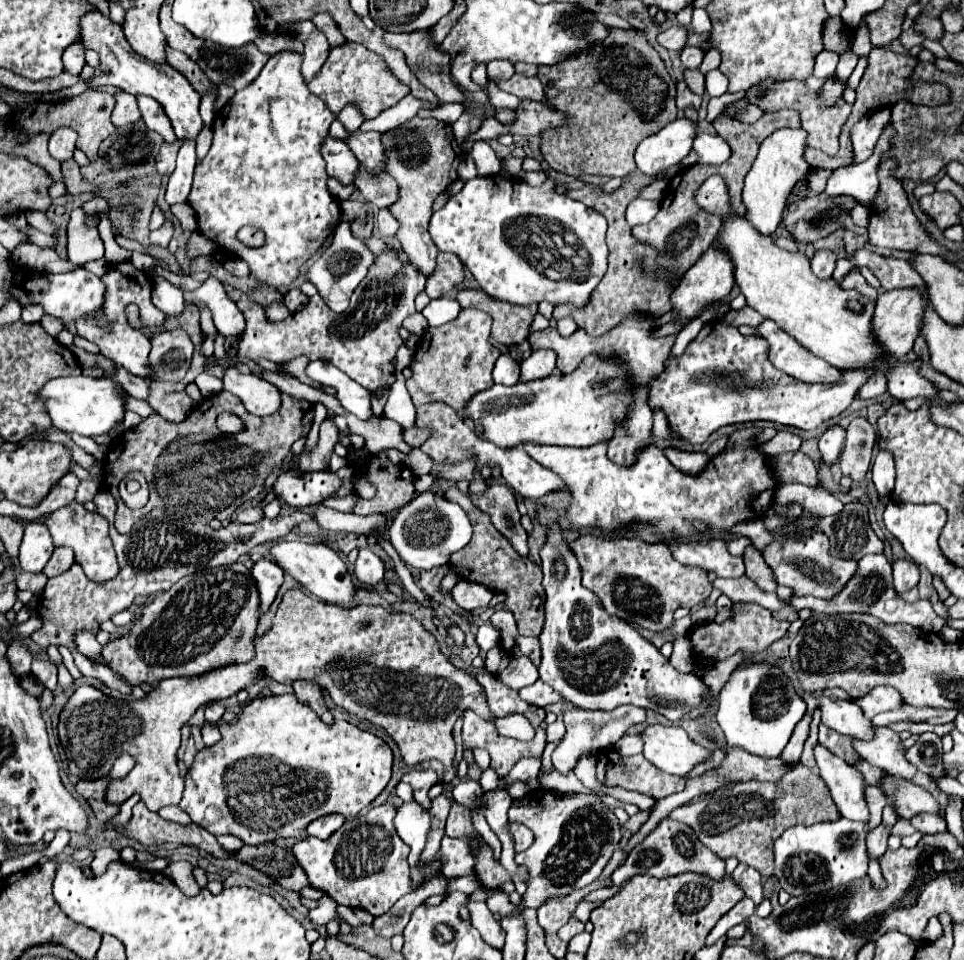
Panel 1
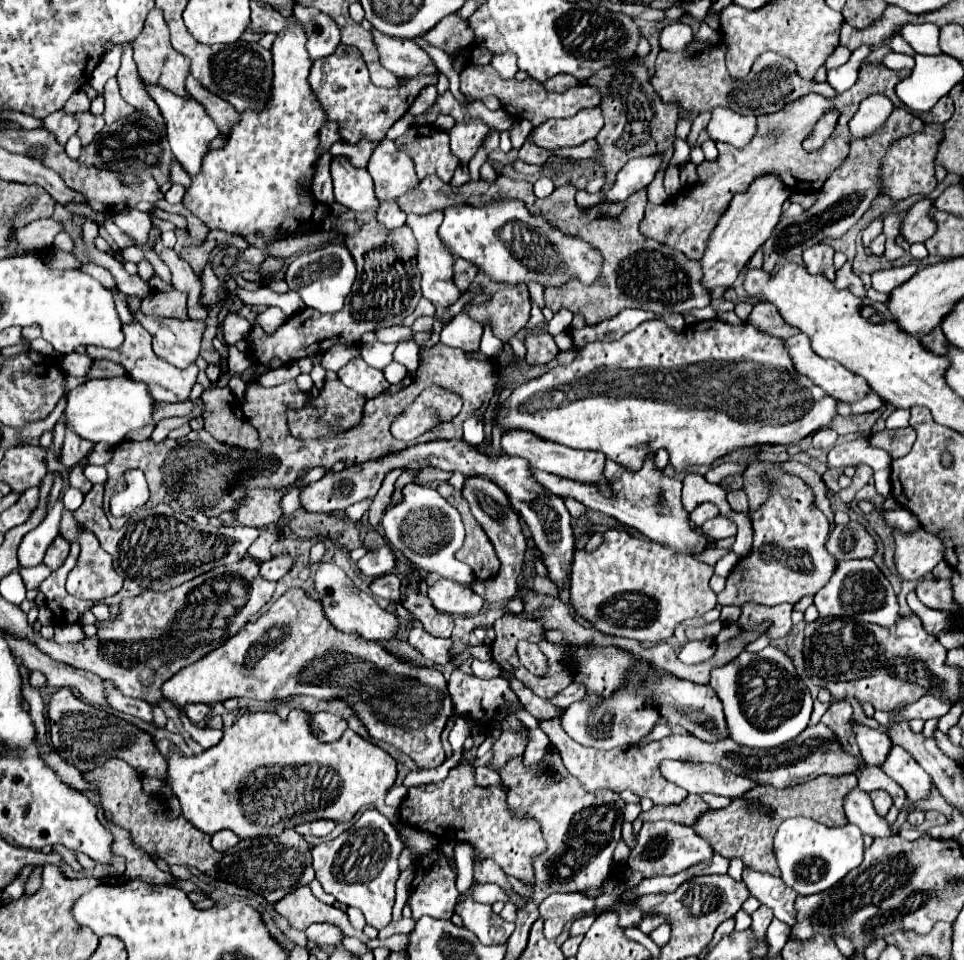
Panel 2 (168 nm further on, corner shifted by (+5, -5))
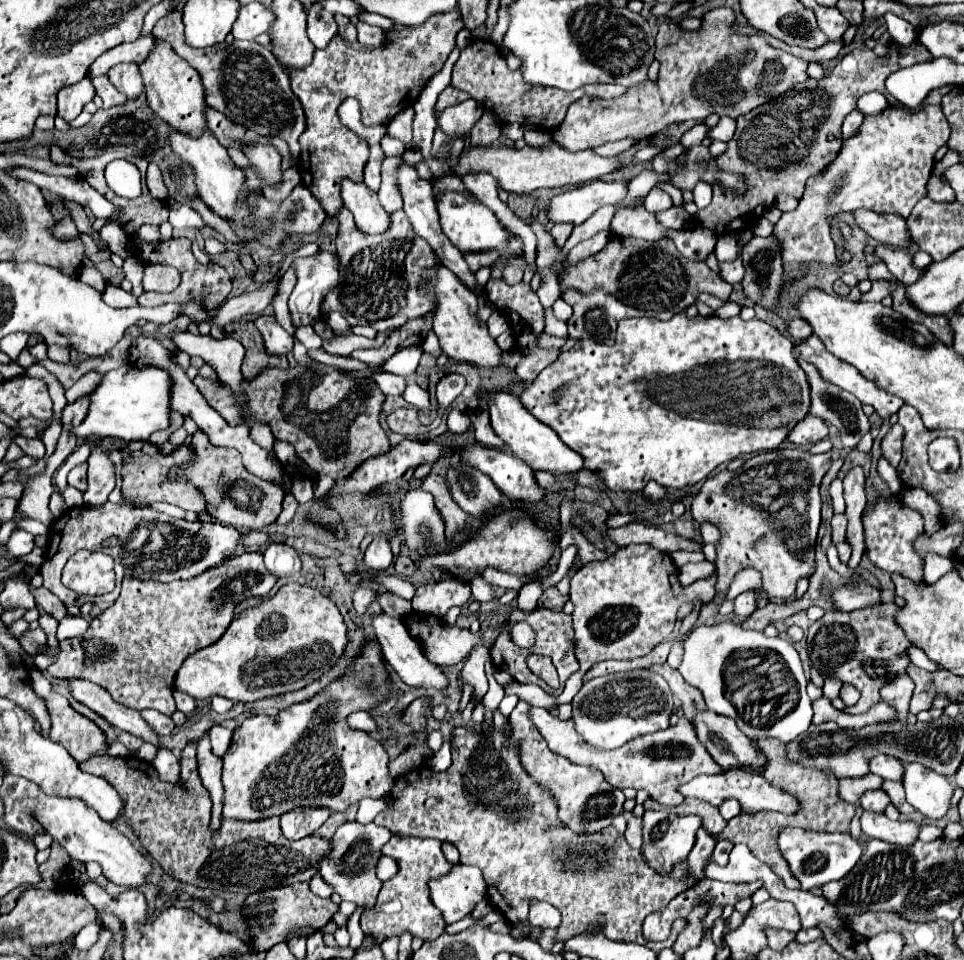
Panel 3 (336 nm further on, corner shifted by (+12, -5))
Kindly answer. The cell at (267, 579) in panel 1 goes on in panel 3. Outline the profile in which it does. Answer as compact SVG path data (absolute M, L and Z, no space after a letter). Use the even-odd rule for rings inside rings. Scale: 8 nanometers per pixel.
M281 542L269 544L269 548L265 548L263 552L263 558L265 558L267 572L277 578L287 578L301 570L301 560L297 550Z

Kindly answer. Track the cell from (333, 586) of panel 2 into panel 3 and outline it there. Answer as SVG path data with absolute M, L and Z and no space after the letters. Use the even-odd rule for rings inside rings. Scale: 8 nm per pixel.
M375 614L373 616L373 630L377 636L377 642L381 644L383 656L385 660L393 666L393 670L401 676L403 682L407 682L409 686L425 686L425 688L437 688L443 690L447 686L447 678L441 672L441 668L437 664L431 664L419 650L419 646L415 644L415 640L411 638L411 634L407 632L407 626L403 624L403 620L391 618L387 614Z

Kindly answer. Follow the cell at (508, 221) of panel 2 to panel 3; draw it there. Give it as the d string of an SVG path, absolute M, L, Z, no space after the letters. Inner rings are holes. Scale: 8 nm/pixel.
M443 192L443 196L439 196L437 210L439 210L439 222L443 228L443 234L461 252L497 252L499 260L501 260L507 252L515 252L523 246L521 236L517 236L509 228L505 228L497 220L497 216L477 200L463 200L461 202L459 194Z

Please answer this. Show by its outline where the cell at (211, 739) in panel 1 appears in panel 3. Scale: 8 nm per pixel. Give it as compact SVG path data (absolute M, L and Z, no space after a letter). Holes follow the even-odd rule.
M215 724L211 728L211 746L213 746L213 754L215 756L223 756L223 752L227 750L227 744L231 744L231 730Z

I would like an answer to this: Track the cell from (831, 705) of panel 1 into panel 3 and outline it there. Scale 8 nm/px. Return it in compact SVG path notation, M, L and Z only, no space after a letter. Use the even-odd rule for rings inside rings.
M877 754L869 760L869 768L873 774L881 776L883 780L899 780L899 776L903 774L903 764L887 754Z

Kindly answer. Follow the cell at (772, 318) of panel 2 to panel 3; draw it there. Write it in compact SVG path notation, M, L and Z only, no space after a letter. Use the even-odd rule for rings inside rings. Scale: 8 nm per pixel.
M801 318L789 320L789 322L785 324L785 328L787 328L787 332L789 332L795 340L805 340L807 336L811 336L811 326L809 326L805 320L801 320Z

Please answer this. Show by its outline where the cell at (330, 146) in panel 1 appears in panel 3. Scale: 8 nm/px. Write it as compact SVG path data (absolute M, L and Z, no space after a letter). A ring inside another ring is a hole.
M343 178L341 198L343 198L343 206L353 212L355 224L359 230L367 234L377 234L387 230L389 214L381 208L377 200L377 192L367 188L367 184Z

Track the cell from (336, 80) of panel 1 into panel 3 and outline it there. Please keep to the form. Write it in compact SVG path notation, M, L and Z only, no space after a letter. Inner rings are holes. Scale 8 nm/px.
M447 12L447 14L435 14L427 20L427 24L421 24L419 28L403 28L401 32L389 34L391 44L383 48L383 52L371 52L371 48L363 48L359 42L348 42L336 35L327 48L317 50L313 64L305 70L291 70L291 88L295 96L301 100L307 116L307 132L301 136L301 160L299 160L299 172L301 182L319 198L325 212L333 216L343 208L341 196L339 196L339 182L341 178L349 178L355 182L363 180L363 164L367 162L367 144L361 142L355 134L351 134L349 128L343 128L343 124L337 118L337 106L353 96L361 104L361 116L363 124L367 126L385 126L393 120L393 116L407 106L413 106L419 98L423 86L443 68L447 56L455 48L455 36L463 28L463 22L459 20L459 12Z

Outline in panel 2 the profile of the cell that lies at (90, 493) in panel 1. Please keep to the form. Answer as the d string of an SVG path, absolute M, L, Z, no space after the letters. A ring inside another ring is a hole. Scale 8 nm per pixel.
M78 464L78 466L74 466L74 468L70 470L70 484L72 484L74 488L82 490L84 494L88 494L88 492L90 492L92 482L84 476L84 464Z

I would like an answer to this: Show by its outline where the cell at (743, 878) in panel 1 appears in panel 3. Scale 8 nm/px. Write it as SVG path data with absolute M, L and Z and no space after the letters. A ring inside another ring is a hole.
M727 840L717 842L717 846L715 846L715 850L713 850L713 860L715 860L719 866L725 866L727 860L729 860L729 852L731 852L731 848L733 848L733 844L727 842Z

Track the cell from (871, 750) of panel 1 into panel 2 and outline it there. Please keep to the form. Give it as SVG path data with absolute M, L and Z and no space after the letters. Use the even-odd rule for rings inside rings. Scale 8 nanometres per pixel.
M892 746L886 762L882 764L882 770L892 780L902 784L902 788L906 790L912 802L926 800L934 786L930 780L930 774L924 772L922 766L902 746Z

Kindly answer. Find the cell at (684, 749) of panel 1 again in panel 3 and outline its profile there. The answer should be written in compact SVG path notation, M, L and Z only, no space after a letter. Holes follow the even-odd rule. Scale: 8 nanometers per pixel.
M727 770L721 774L713 774L713 776L703 774L703 776L693 778L687 784L681 784L677 790L683 796L699 798L699 800L705 800L713 806L719 806L725 798L735 798L741 804L741 812L759 812L759 810L777 810L783 814L797 812L797 800L791 794L787 794L779 788L773 788L763 776L755 776L755 774L749 774L743 770Z

